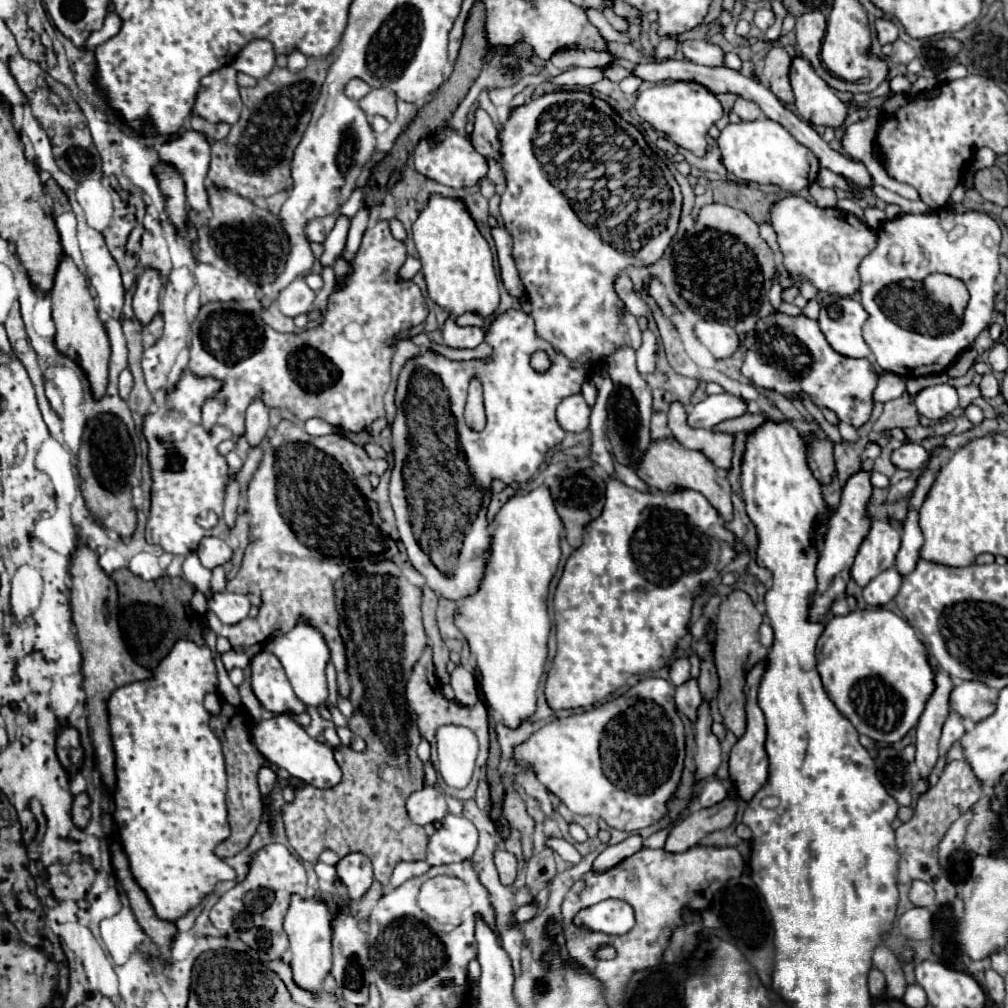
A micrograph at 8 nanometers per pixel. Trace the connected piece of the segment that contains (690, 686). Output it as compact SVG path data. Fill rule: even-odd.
M688 679L682 687L678 687L676 695L674 695L674 703L676 703L676 709L680 713L684 713L688 717L688 721L694 725L698 707L702 703L702 693L698 689L698 681L696 679Z

